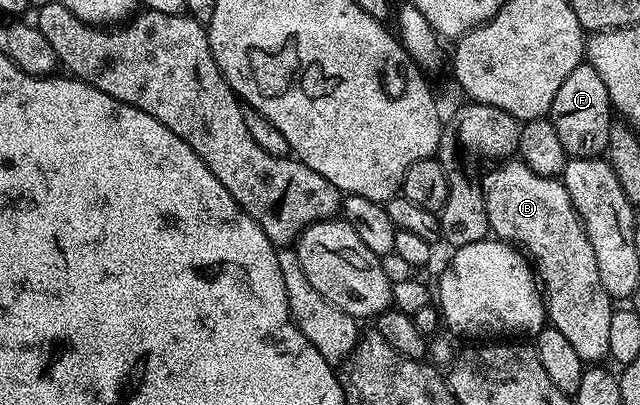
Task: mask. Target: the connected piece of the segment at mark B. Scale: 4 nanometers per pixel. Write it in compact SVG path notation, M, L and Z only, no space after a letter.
M509 159L489 169L492 170L489 173L487 170L482 177L489 230L499 240L519 243L534 258L534 269L542 284L546 317L551 328L566 335L566 340L574 347L574 351L578 351L585 363L603 362L600 360L605 360L610 351L610 315L614 308L614 298L608 294L606 287L602 287L602 279L598 279L598 263L594 260L594 249L586 239L586 231L574 211L563 180L538 175L530 171L530 167L526 167L519 159Z

